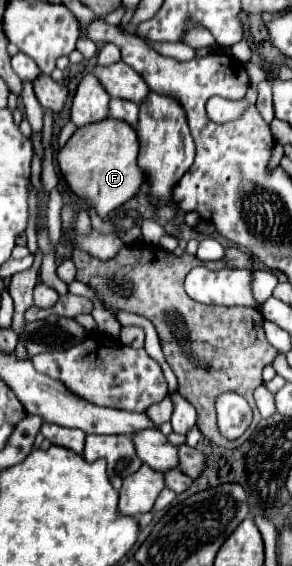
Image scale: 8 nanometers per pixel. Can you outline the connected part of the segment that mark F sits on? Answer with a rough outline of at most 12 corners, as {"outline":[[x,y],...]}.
{"outline":[[108,116],[78,128],[56,158],[104,218],[146,184],[140,140]]}

